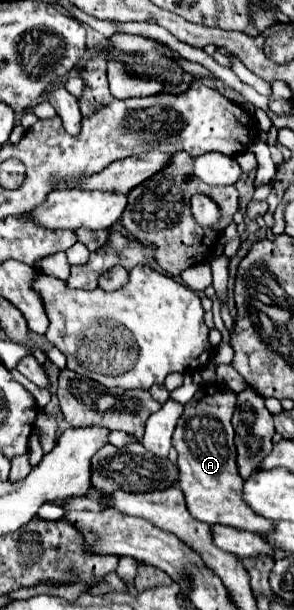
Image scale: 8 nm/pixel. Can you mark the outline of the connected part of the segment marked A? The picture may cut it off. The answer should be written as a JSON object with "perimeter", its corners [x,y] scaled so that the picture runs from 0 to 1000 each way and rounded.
{"perimeter":[[[745,628],[684,631],[663,651],[629,664],[588,710],[588,733],[609,743],[609,798],[629,811],[643,841],[711,861],[759,857],[813,870],[915,874],[935,857],[861,841],[820,818],[827,785],[813,782],[786,680],[799,674],[799,644]]]}

